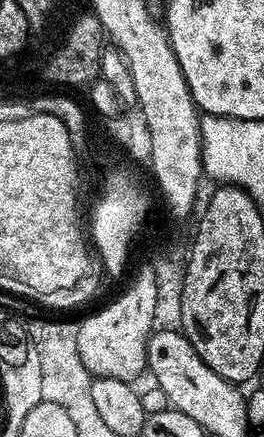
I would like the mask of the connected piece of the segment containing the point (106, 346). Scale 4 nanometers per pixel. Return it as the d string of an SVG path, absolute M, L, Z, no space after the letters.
M151 269L142 271L109 306L81 321L77 336L78 356L89 374L98 378L117 378L131 383L148 364L148 335L153 333L156 298L155 276Z

